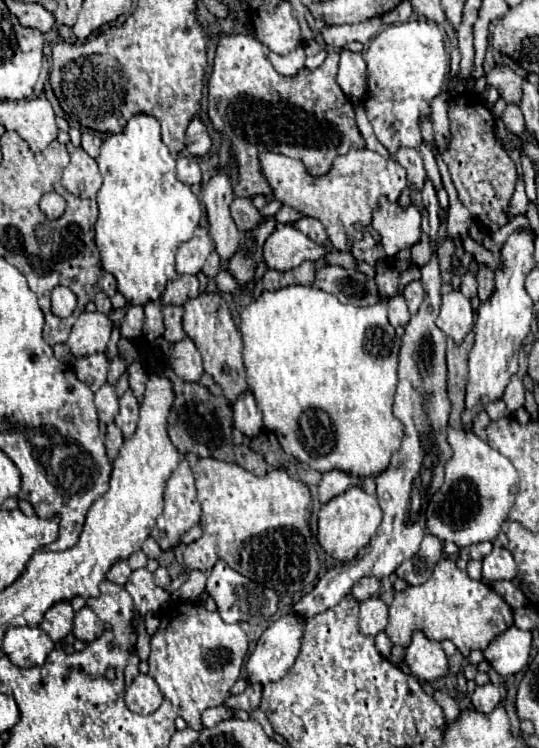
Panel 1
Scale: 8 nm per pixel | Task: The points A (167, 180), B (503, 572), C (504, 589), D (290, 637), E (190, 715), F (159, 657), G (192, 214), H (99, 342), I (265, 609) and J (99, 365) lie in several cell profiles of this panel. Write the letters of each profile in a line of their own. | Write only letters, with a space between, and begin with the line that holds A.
A G
B
C
D
E F
H
I
J

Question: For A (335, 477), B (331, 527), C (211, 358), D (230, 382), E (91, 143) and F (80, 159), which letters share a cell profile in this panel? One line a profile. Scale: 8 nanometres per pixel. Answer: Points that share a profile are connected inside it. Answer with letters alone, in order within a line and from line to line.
A
B
C D
E
F

